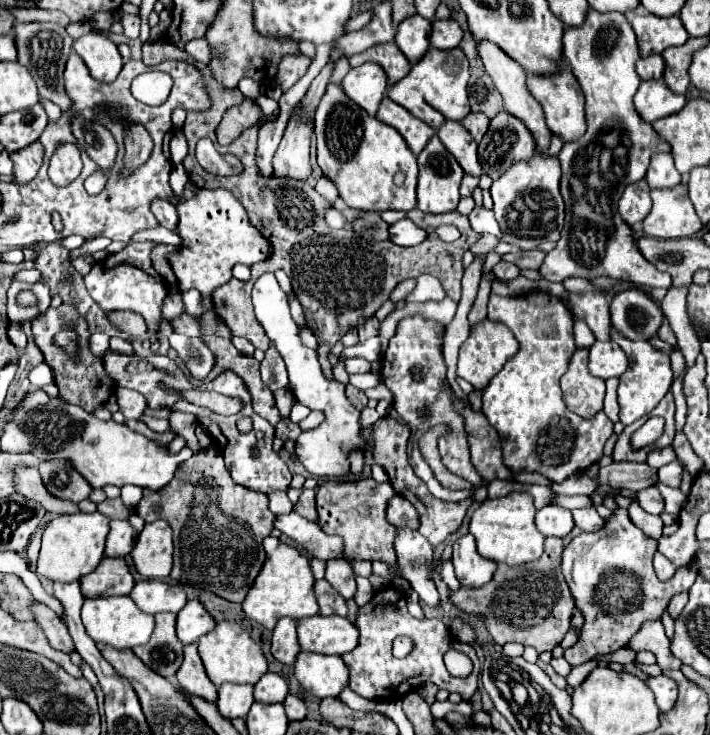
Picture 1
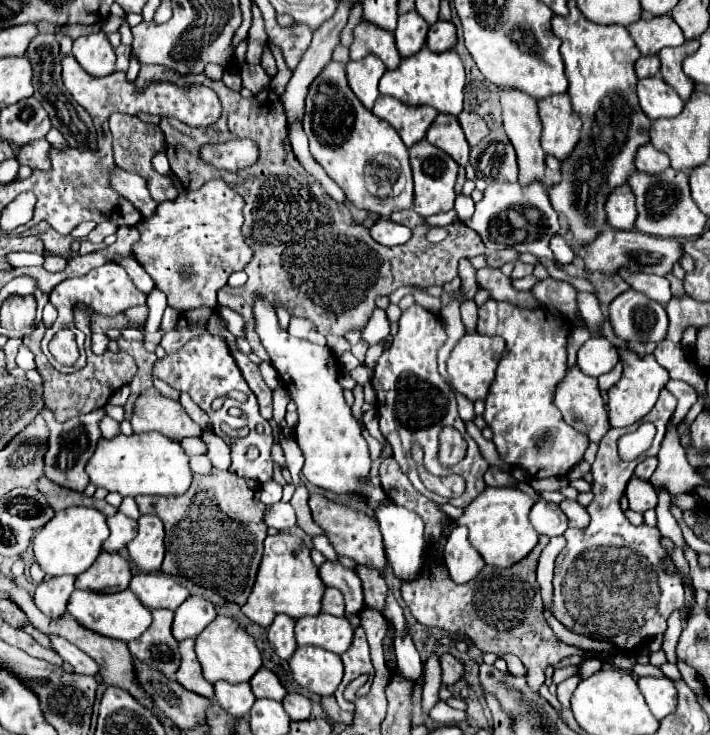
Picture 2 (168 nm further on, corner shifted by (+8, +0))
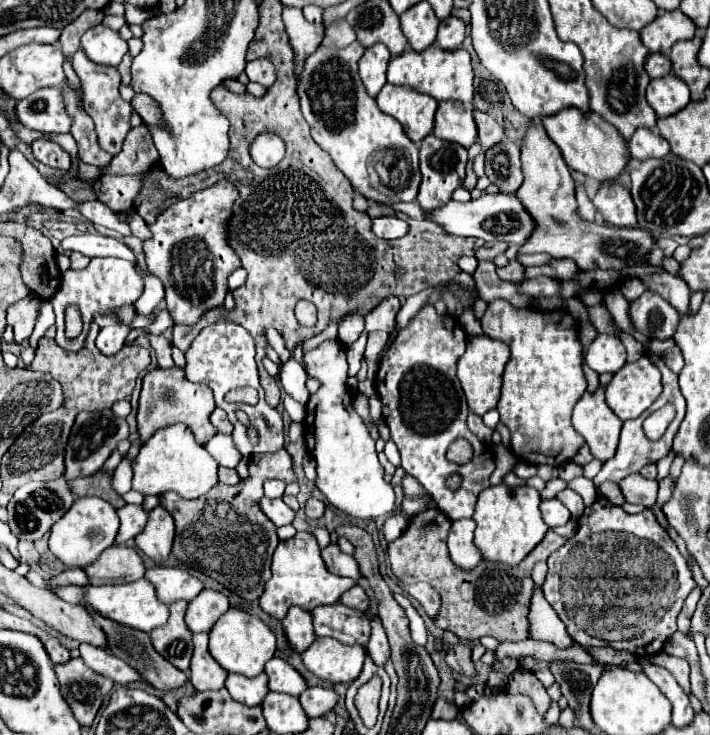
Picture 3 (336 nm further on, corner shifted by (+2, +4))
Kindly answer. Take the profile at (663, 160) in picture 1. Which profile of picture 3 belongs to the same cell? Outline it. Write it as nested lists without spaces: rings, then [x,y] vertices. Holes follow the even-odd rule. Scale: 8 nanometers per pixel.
[[[639,128],[633,138],[629,140],[629,152],[633,158],[645,162],[649,158],[661,158],[665,154],[669,154],[669,144],[667,140],[663,140],[663,136],[651,132],[651,130],[645,130],[645,128]]]

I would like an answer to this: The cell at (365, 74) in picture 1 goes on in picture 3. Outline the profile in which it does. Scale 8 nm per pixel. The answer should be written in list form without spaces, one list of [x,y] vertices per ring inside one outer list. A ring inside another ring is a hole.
[[[375,44],[375,46],[367,48],[363,58],[359,60],[359,76],[363,80],[363,86],[365,86],[367,94],[373,96],[373,98],[387,84],[385,72],[387,72],[389,60],[391,60],[389,50],[383,44]]]

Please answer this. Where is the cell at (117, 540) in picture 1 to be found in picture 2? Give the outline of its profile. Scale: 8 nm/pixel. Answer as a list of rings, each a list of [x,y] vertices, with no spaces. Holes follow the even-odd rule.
[[[117,512],[117,514],[111,516],[111,518],[107,518],[107,524],[109,524],[109,528],[111,528],[111,536],[109,536],[109,538],[105,540],[105,544],[103,544],[103,550],[105,550],[105,552],[117,552],[117,550],[121,550],[121,548],[127,546],[129,540],[133,540],[135,534],[137,534],[137,522],[131,520],[131,518],[127,518],[127,516],[121,514],[121,512]]]

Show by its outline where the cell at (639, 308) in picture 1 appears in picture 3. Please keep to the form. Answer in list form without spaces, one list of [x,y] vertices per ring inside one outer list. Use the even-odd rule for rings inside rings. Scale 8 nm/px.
[[[645,290],[629,304],[629,318],[641,334],[653,340],[667,340],[675,334],[681,314],[659,294]]]

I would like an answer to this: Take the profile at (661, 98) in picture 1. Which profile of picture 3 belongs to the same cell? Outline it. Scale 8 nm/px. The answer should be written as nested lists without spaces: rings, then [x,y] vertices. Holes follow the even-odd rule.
[[[675,74],[653,78],[647,86],[647,102],[657,118],[665,118],[683,110],[689,104],[689,88]]]

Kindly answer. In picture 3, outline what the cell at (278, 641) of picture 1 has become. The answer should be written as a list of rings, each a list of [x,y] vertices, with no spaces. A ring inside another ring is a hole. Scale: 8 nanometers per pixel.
[[[299,606],[289,608],[287,616],[283,618],[283,630],[287,636],[287,642],[291,644],[291,648],[301,654],[313,640],[315,640],[315,632],[311,626],[311,614]]]

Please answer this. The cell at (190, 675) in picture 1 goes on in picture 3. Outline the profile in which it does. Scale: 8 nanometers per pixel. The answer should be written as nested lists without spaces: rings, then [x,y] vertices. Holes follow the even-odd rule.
[[[193,634],[193,658],[189,668],[189,682],[197,690],[221,690],[227,678],[227,672],[209,656],[207,634]]]

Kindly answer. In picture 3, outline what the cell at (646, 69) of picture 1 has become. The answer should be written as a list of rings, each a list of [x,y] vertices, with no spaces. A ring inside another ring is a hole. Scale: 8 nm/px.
[[[649,54],[645,60],[645,70],[651,78],[659,78],[659,76],[667,76],[671,72],[671,62],[669,56],[663,54]]]

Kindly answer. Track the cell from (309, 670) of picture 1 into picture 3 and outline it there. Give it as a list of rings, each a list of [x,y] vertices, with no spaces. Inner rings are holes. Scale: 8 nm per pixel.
[[[317,638],[303,654],[301,660],[309,672],[317,678],[339,684],[339,682],[353,682],[365,660],[363,646],[347,646],[339,644],[333,638]]]

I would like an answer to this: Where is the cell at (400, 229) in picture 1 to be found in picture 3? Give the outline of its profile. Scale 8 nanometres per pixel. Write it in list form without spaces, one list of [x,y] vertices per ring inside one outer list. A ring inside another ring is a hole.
[[[381,216],[373,220],[373,234],[377,238],[397,240],[397,238],[403,238],[407,232],[409,232],[407,222],[399,220],[397,216]]]

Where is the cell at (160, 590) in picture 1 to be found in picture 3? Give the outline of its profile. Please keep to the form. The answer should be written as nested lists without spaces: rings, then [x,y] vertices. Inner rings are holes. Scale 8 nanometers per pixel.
[[[155,566],[145,572],[145,578],[153,584],[157,598],[165,604],[173,604],[175,600],[191,602],[203,590],[203,584],[181,568]]]

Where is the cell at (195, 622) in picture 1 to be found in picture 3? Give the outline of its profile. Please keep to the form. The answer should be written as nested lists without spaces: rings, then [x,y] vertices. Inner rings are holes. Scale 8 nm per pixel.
[[[201,590],[201,594],[197,598],[193,598],[187,606],[185,612],[185,624],[191,632],[209,632],[213,628],[213,624],[219,620],[221,614],[225,614],[229,610],[229,600],[225,594],[215,592],[215,590]]]

